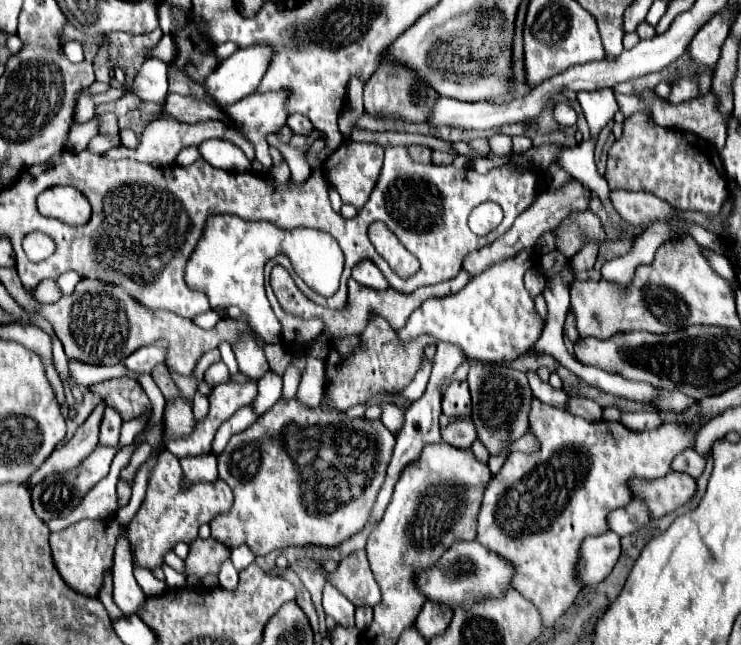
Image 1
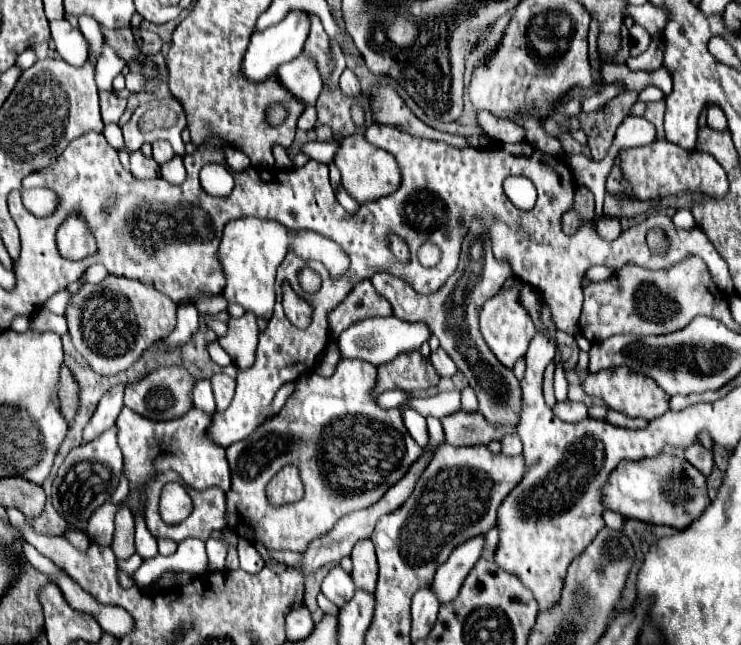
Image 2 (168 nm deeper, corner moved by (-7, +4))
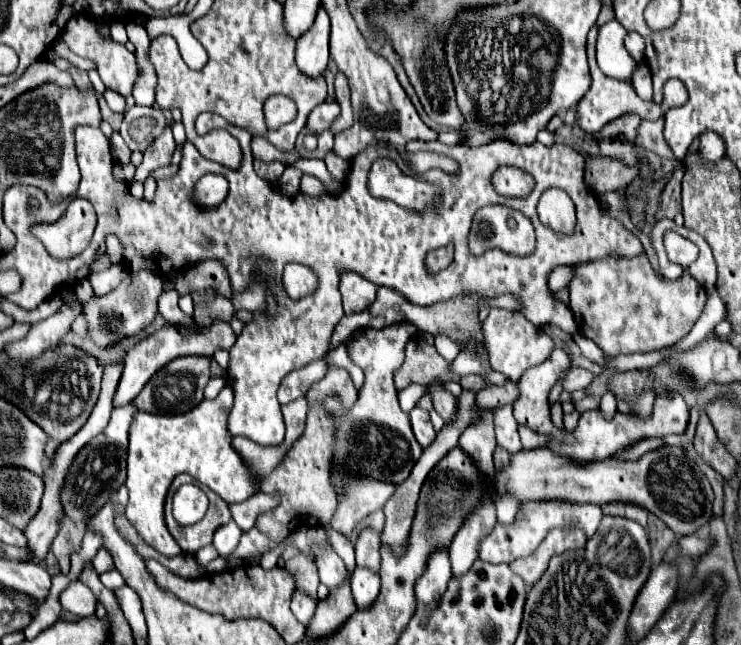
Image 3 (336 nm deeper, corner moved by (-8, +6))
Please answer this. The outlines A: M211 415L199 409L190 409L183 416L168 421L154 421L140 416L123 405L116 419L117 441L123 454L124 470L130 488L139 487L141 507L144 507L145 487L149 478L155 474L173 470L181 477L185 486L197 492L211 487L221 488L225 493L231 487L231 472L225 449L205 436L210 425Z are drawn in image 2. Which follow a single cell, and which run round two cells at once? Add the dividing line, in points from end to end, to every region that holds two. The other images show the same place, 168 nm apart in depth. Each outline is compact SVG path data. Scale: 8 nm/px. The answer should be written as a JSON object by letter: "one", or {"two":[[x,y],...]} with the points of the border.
{"A":"one"}

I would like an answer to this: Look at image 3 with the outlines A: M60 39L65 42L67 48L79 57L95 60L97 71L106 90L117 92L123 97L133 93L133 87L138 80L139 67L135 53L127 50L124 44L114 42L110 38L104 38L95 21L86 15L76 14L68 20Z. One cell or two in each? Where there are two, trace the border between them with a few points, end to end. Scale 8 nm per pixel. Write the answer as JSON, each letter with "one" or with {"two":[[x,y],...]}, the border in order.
{"A":"one"}

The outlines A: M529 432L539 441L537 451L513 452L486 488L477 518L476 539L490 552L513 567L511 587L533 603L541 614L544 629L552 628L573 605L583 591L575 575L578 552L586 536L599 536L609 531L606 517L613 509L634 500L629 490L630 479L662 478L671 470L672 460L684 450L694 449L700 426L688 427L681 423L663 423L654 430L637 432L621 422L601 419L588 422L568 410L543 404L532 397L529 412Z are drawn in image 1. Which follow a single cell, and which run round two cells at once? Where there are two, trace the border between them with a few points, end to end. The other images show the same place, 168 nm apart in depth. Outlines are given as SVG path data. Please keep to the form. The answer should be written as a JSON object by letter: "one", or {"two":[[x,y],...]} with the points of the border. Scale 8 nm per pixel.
{"A":"one"}

